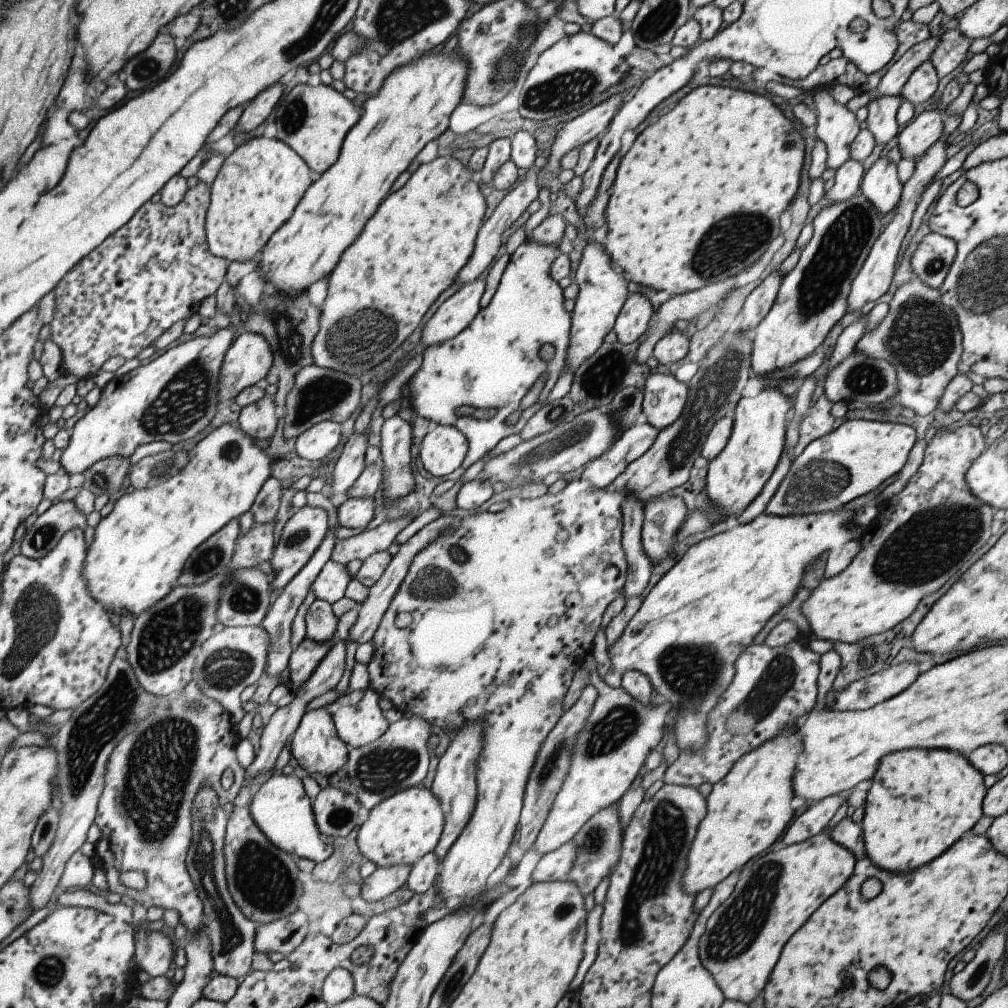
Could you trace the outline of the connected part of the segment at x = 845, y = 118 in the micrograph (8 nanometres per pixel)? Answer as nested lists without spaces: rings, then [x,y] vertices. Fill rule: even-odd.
[[[820,90],[810,100],[816,110],[815,135],[827,150],[825,166],[835,170],[850,158],[849,145],[860,131],[859,122],[845,104],[831,98],[829,91]]]

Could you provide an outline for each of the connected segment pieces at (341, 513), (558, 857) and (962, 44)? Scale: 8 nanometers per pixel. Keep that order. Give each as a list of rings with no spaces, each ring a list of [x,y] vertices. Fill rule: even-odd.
[[[348,498],[337,506],[335,518],[344,529],[365,529],[377,512],[372,498]]]
[[[569,840],[559,848],[541,855],[531,873],[531,882],[553,882],[563,879],[575,862],[575,842]]]
[[[950,29],[941,34],[935,50],[929,56],[929,62],[932,62],[938,79],[953,72],[963,62],[969,46],[971,40],[965,38],[965,34],[961,34],[957,29]]]

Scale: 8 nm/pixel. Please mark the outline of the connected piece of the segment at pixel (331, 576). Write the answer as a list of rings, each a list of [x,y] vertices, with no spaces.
[[[328,560],[317,574],[317,578],[311,582],[309,590],[316,599],[328,602],[330,605],[343,598],[345,588],[352,578],[349,578],[344,564],[337,564]]]

